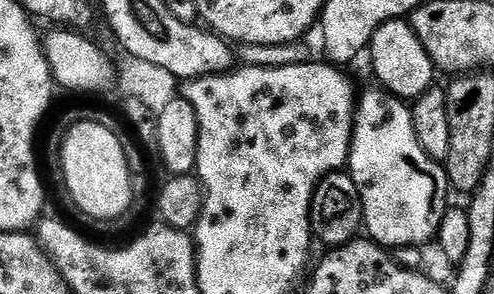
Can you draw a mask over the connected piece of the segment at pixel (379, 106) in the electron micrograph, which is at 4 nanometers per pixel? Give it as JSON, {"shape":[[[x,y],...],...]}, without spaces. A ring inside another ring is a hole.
{"shape":[[[385,90],[370,92],[359,99],[354,113],[354,136],[350,139],[348,171],[356,182],[356,190],[362,199],[362,218],[369,239],[387,249],[423,246],[435,239],[438,227],[448,207],[446,169],[433,160],[420,146],[416,130],[412,126],[412,111],[397,96]]]}

